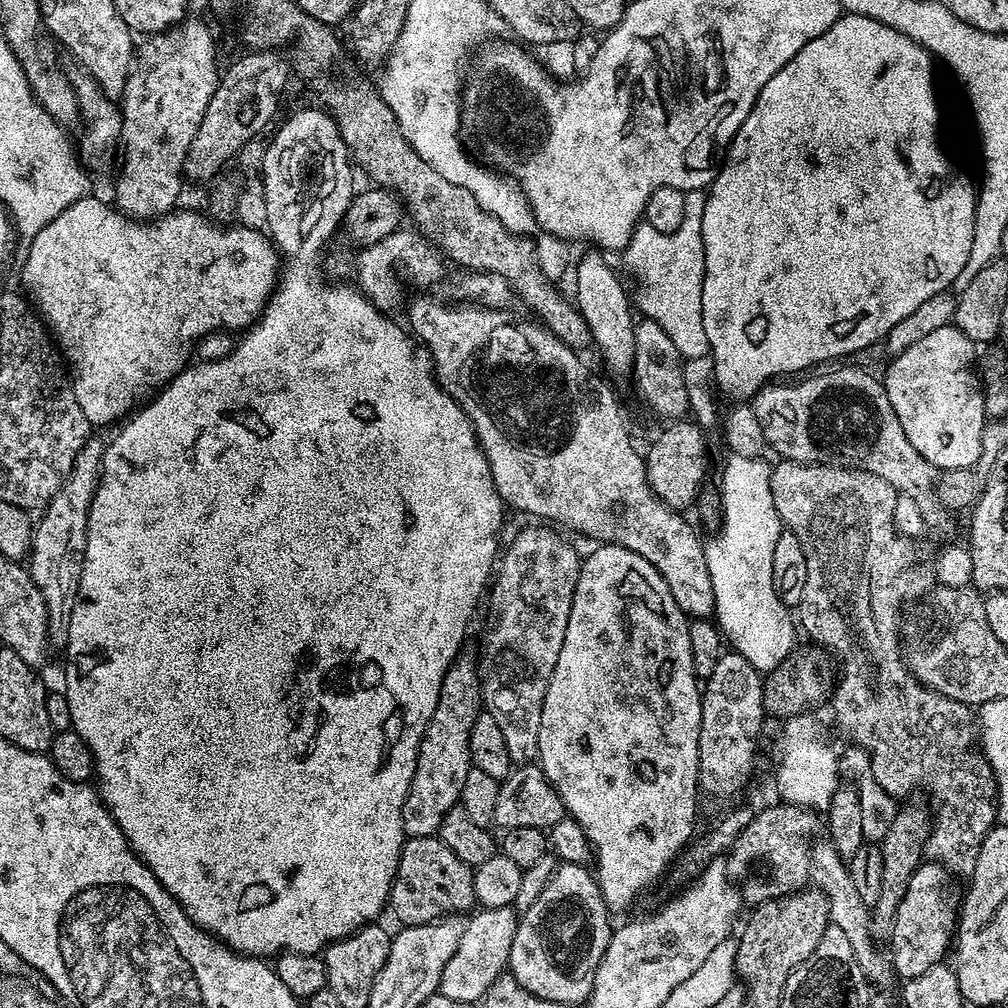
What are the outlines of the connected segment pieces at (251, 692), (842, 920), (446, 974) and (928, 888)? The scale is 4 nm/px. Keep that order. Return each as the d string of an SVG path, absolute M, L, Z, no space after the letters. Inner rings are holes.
M300 264L300 268L292 268L292 272L282 272L283 279L279 281L262 315L241 335L245 336L233 346L232 352L226 353L221 360L208 360L205 364L193 363L179 372L127 421L129 424L113 438L112 445L110 442L105 447L99 484L92 495L92 505L89 506L83 568L68 619L68 665L64 668L62 691L70 702L71 731L78 733L92 752L94 776L97 781L100 779L100 799L128 841L128 847L143 860L154 878L158 878L164 891L169 892L184 907L184 913L192 923L223 942L231 951L253 958L272 958L281 952L319 953L335 940L342 940L364 925L373 923L377 919L376 915L385 911L399 864L400 849L406 839L402 826L402 806L414 778L420 739L424 737L428 720L438 706L438 694L442 690L446 670L461 653L460 639L476 612L476 603L489 587L498 560L496 535L500 532L500 523L503 522L506 511L506 505L494 486L488 460L476 441L476 432L472 429L468 416L455 399L436 384L428 349L417 343L403 328L404 333L392 321L391 315L377 309L355 287L347 288L342 282L336 282L329 288L322 288L318 283L321 275L321 269L315 264Z
M813 843L810 848L810 868L820 879L818 884L819 891L828 897L828 919L831 924L838 926L838 930L842 930L842 934L846 934L846 938L850 938L850 946L854 950L854 958L856 965L859 966L861 973L866 974L872 980L876 980L880 976L880 972L876 968L883 966L886 960L876 953L874 937L870 927L870 908L869 905L862 902L862 898L858 894L858 890L854 890L854 882L850 882L850 874L848 873L845 861L840 858L835 849L827 843Z
M513 907L479 909L476 913L467 919L458 948L443 967L438 989L442 996L469 1005L479 1003L493 982L505 973L518 926L518 916Z
M923 861L919 867L916 868L914 874L910 878L910 883L908 884L906 888L906 893L903 894L901 902L898 904L898 910L895 912L895 922L892 924L892 933L888 937L888 943L890 943L890 946L892 948L892 960L890 956L890 962L894 964L895 970L901 975L901 979L907 980L910 977L918 977L926 972L930 968L930 966L934 964L941 963L945 957L944 954L946 952L946 946L948 947L951 945L954 931L957 925L957 913L958 908L956 905L956 902L952 900L952 890L950 888L950 882L952 882L952 876L951 873L948 871L947 868L942 867L939 863L936 861Z

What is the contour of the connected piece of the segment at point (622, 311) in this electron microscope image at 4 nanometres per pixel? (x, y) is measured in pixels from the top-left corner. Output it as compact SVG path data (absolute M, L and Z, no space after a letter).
M594 252L577 260L575 267L578 290L574 302L590 332L591 341L600 348L602 360L612 373L627 375L632 369L634 356L634 317L629 293L627 296L623 284L609 264Z

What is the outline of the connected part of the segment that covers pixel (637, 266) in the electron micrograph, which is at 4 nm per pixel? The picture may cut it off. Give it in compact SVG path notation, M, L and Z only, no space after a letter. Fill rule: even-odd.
M700 188L685 193L685 217L678 230L662 232L646 223L637 224L622 256L627 266L643 281L634 292L635 307L666 332L683 359L704 357L709 342L702 323L702 282L705 276L705 246L702 242L702 214L707 193Z

